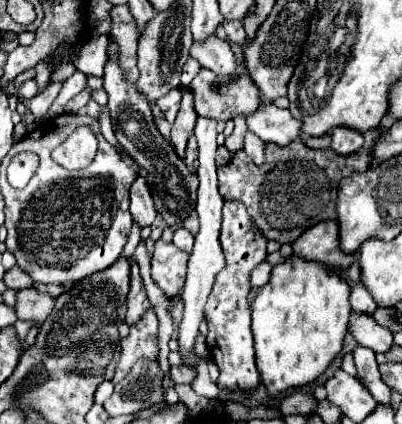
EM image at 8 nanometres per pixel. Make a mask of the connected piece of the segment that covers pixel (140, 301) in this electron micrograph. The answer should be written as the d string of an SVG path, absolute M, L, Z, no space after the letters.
M133 263L131 265L131 289L129 289L129 295L127 295L127 317L125 317L125 323L127 325L135 325L141 315L145 311L151 309L151 303L147 299L147 293L145 293L145 287L143 287L143 281L141 281L141 275L139 275L139 267Z

